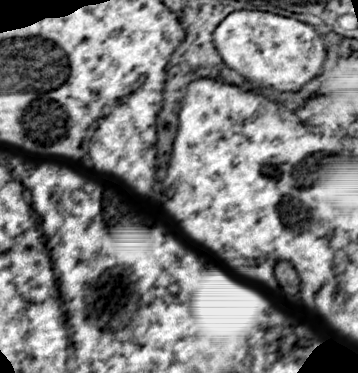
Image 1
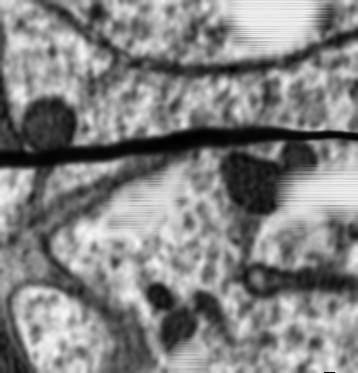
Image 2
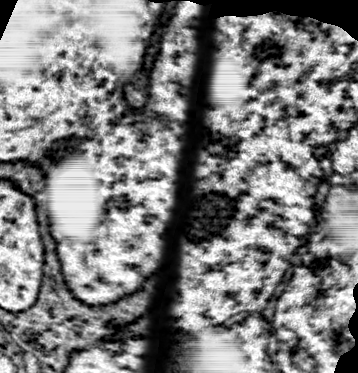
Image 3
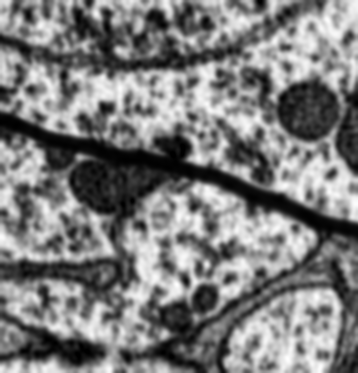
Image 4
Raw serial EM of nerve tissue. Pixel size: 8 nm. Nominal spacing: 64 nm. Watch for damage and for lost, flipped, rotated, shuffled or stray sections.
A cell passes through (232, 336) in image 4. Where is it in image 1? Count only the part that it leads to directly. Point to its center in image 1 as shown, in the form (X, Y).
(282, 52)

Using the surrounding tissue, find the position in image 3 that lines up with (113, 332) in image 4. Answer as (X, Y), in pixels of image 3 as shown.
(82, 85)

